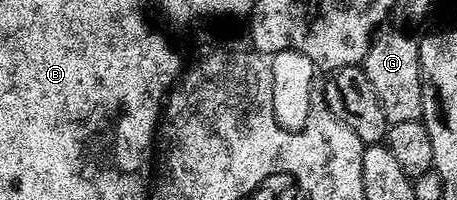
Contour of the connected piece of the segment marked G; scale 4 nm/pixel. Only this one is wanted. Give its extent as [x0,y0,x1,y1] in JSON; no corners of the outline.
[363,30,423,125]

